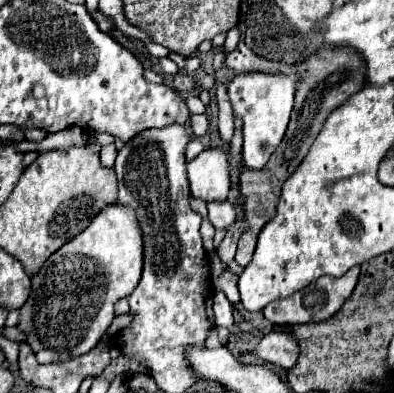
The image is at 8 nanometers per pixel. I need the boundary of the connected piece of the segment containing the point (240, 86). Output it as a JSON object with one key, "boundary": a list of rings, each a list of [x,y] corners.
{"boundary":[[[239,71],[227,85],[229,101],[233,107],[233,117],[239,119],[243,131],[243,161],[249,169],[263,169],[285,137],[285,129],[289,125],[289,115],[293,111],[295,91],[299,87],[301,77],[297,73],[263,73]]]}

